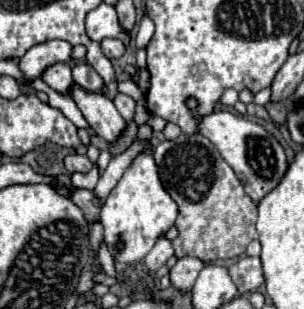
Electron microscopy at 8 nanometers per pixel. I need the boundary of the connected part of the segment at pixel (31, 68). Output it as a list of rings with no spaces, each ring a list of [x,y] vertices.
[[[60,39],[54,41],[44,41],[34,45],[32,49],[26,51],[26,55],[18,61],[18,67],[26,79],[26,83],[30,83],[32,79],[42,77],[42,73],[60,61],[70,61],[70,53],[72,53],[72,45]]]

